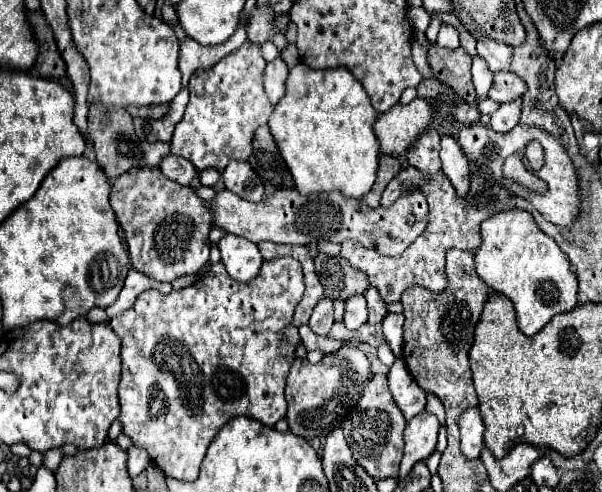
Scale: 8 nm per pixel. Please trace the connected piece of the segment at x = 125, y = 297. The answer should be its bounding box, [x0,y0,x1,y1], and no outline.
[106,270,172,318]

